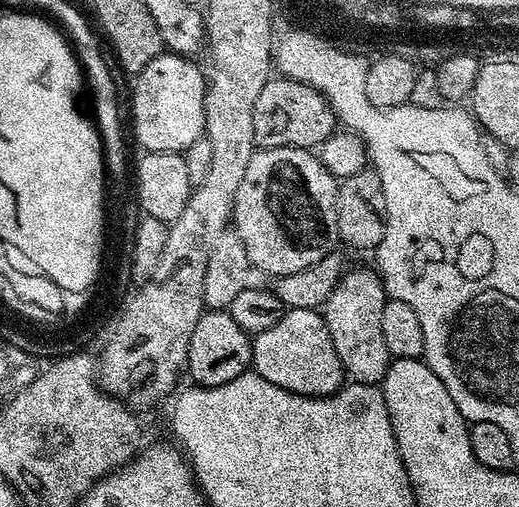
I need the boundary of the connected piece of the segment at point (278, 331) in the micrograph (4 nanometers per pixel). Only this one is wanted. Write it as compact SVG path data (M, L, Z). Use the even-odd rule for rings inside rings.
M285 310L280 319L270 325L270 329L252 339L252 367L266 381L299 395L333 395L346 379L344 367L338 361L338 353L334 353L334 341L330 341L330 329L326 329L326 321L319 310Z

